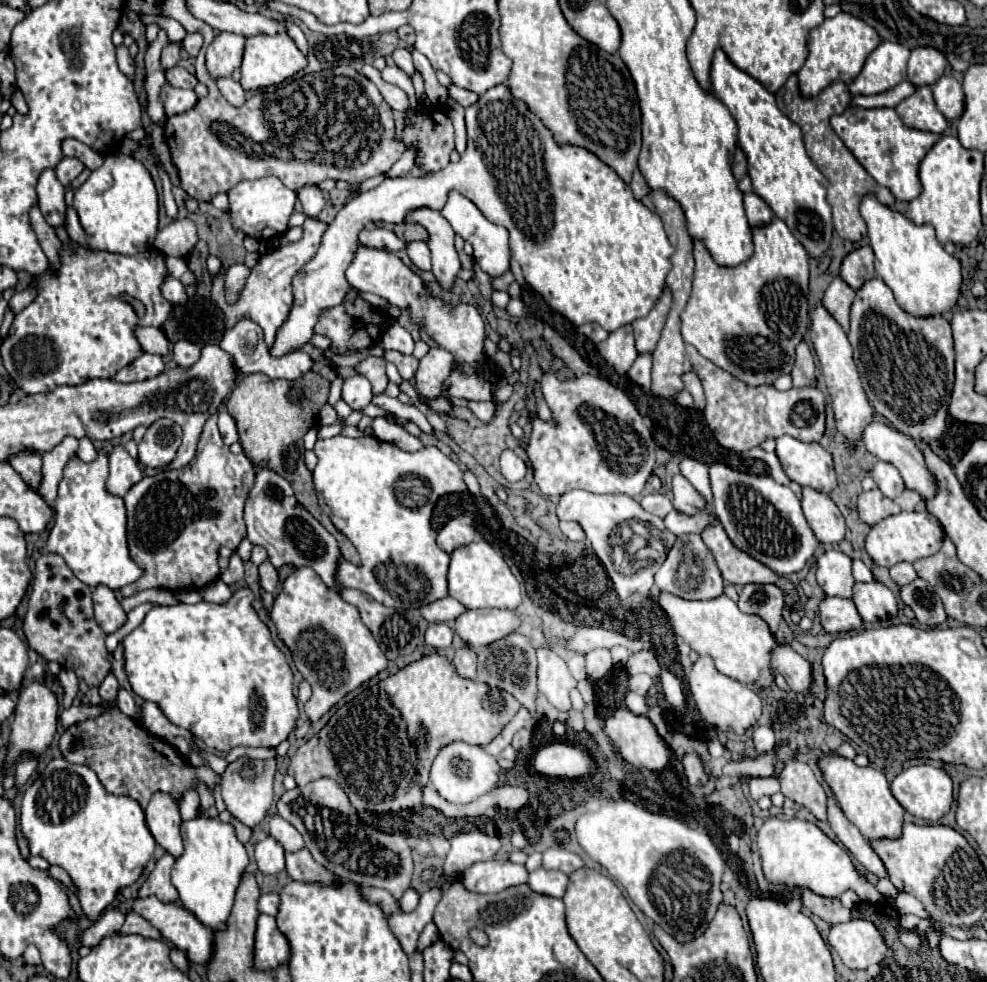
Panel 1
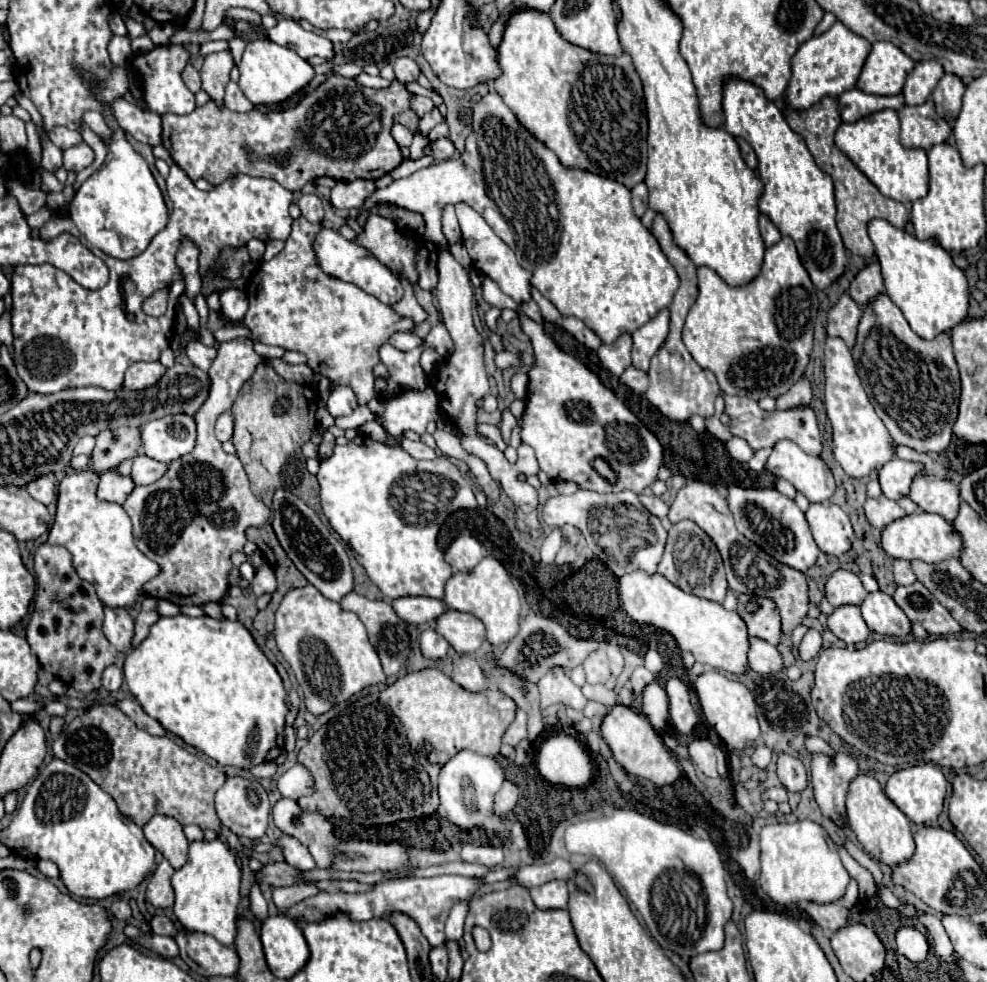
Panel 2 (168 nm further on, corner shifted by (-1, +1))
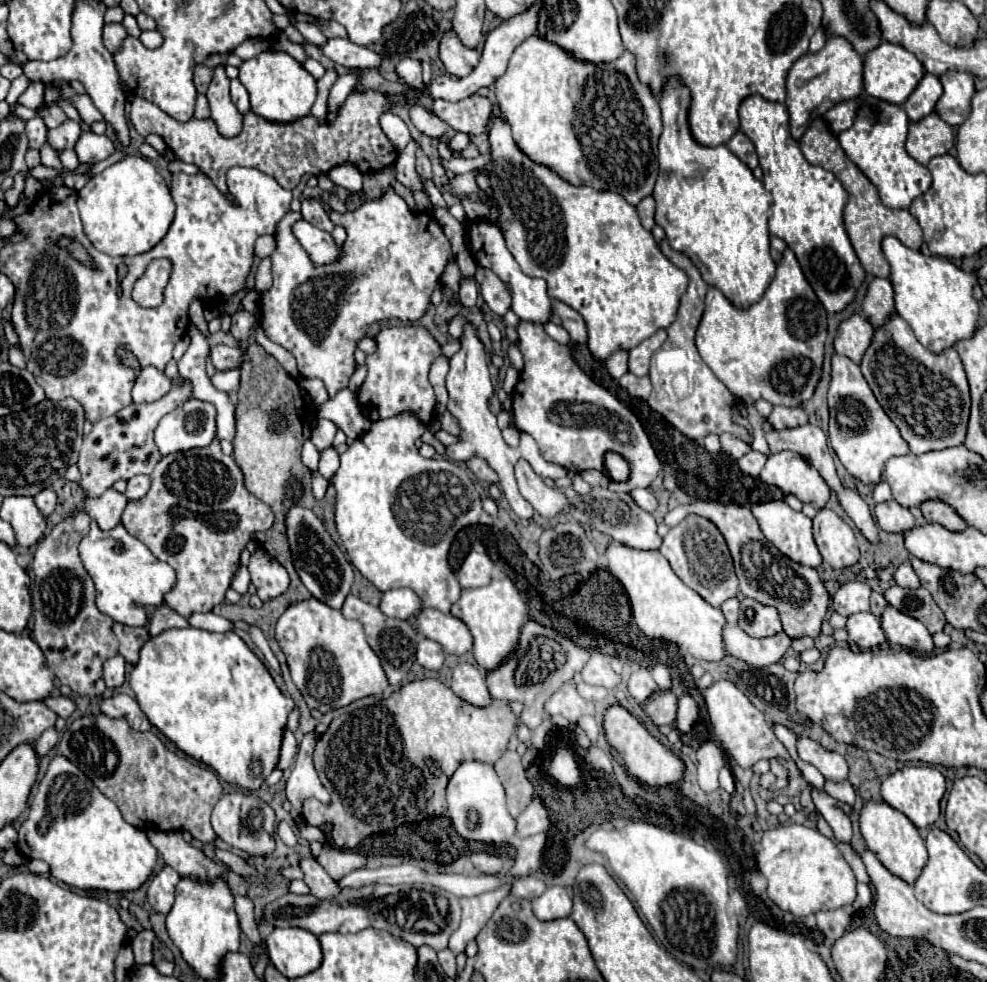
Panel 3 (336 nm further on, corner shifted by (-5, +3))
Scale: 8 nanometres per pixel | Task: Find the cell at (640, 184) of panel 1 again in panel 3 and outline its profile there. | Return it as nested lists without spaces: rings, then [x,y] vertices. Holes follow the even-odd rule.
[[[649,195],[645,197],[639,205],[637,205],[637,211],[639,211],[639,219],[641,219],[641,225],[651,231],[655,221],[653,221],[653,213],[655,213],[655,199]]]

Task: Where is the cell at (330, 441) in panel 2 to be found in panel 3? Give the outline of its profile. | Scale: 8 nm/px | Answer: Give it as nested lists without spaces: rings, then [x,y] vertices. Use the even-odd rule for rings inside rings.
[[[335,447],[323,449],[321,459],[319,459],[319,473],[321,473],[325,479],[331,479],[331,475],[333,475],[337,469],[339,469],[339,453],[335,451]]]

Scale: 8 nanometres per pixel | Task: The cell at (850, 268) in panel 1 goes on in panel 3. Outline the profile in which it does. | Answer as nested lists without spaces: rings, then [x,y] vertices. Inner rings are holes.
[[[875,277],[869,283],[867,295],[863,299],[863,317],[873,325],[879,327],[887,321],[893,313],[893,287],[891,281],[885,277]]]

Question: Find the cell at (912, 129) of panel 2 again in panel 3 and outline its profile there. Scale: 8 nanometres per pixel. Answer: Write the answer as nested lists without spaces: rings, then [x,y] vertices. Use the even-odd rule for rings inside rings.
[[[929,113],[921,121],[909,123],[909,135],[905,149],[907,153],[927,165],[933,157],[945,155],[955,143],[955,133],[949,123],[945,123],[937,113]]]

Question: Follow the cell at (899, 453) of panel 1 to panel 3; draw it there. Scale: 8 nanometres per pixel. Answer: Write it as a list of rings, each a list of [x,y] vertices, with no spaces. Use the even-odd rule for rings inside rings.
[[[925,501],[919,507],[923,511],[923,517],[931,523],[941,523],[943,527],[951,529],[951,531],[963,531],[967,529],[965,521],[961,521],[961,517],[957,517],[957,513],[953,513],[951,505],[945,505],[943,501]]]

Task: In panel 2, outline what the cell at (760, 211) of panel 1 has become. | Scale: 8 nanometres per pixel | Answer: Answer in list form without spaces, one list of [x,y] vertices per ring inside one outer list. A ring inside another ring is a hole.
[[[765,215],[759,217],[759,229],[761,229],[761,237],[765,241],[765,247],[771,247],[781,239],[781,233],[777,231],[777,227]]]

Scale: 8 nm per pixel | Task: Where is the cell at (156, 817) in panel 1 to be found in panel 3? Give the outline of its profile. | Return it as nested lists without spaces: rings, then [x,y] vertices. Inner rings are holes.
[[[147,831],[147,837],[151,845],[155,845],[159,855],[165,859],[165,863],[181,875],[191,875],[199,879],[225,875],[225,869],[213,859],[207,859],[201,849],[187,843],[181,831]]]

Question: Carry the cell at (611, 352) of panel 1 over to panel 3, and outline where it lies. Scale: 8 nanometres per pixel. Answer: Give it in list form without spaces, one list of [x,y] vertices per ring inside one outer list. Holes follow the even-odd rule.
[[[623,349],[615,351],[615,353],[605,361],[607,371],[611,373],[611,377],[613,377],[613,379],[619,379],[621,375],[625,375],[625,373],[627,373],[627,361],[629,361],[629,353],[627,353],[627,351],[623,351]]]

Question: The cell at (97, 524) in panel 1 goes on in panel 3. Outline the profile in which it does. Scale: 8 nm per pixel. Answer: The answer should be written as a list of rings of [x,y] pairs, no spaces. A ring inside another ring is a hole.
[[[91,521],[89,533],[79,543],[79,555],[95,583],[97,607],[123,625],[145,625],[147,613],[143,607],[161,605],[163,593],[175,585],[175,571],[167,563],[159,561],[139,539],[129,535],[123,523],[103,531],[95,521]]]

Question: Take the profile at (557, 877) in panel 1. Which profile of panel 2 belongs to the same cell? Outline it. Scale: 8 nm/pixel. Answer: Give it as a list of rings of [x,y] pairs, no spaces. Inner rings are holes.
[[[549,881],[541,887],[533,887],[531,899],[539,909],[567,909],[567,883]]]

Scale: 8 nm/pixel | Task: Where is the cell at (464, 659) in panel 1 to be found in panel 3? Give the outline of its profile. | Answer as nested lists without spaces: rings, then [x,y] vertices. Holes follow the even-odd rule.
[[[459,663],[453,669],[451,689],[455,691],[455,695],[459,695],[461,699],[465,699],[473,705],[487,705],[489,703],[489,689],[487,689],[485,677],[477,665]]]

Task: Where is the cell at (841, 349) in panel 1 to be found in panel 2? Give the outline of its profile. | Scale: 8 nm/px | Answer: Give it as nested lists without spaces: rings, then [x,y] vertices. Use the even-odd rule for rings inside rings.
[[[841,339],[825,341],[825,409],[833,427],[833,455],[851,477],[867,477],[895,457],[895,443],[863,391],[851,351]]]

